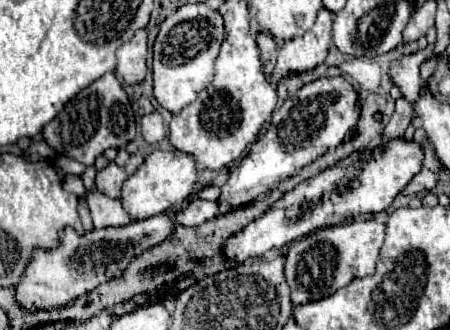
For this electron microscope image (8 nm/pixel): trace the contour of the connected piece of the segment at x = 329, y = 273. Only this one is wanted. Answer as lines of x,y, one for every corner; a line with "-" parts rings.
374,219
324,227
314,233
308,233
298,241
292,241
284,255
286,257
284,275
292,291
290,293
292,303
302,305
330,297
338,289
346,287
352,279
374,273
382,245
384,245
384,225
376,223

